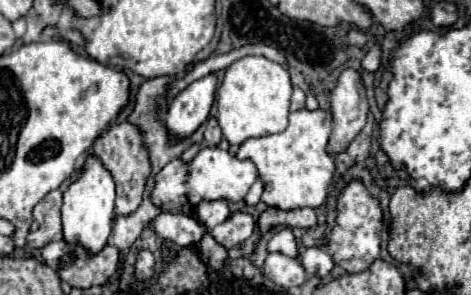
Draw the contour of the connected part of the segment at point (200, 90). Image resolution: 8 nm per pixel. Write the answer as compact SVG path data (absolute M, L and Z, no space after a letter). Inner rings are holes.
M208 73L198 81L192 81L186 89L182 89L168 107L166 127L170 135L182 139L192 135L210 113L210 105L214 101L216 91L216 75Z

